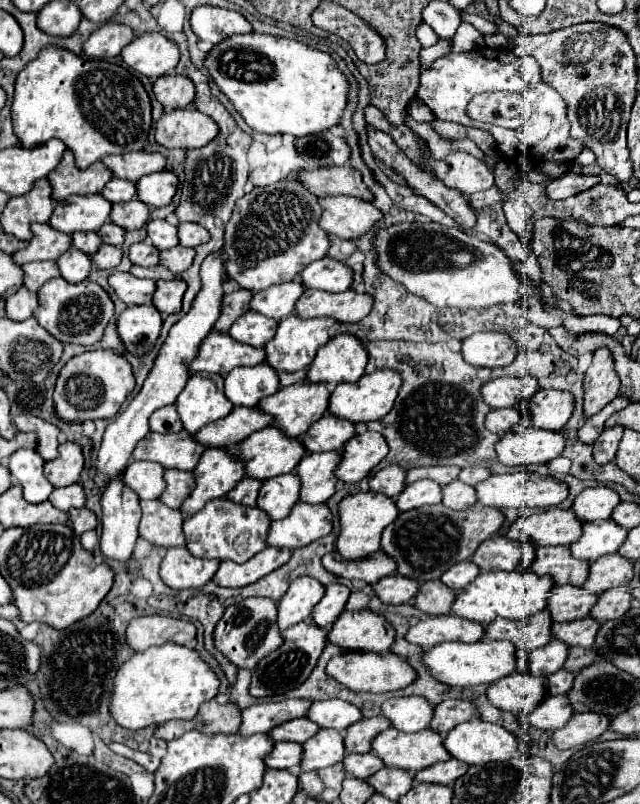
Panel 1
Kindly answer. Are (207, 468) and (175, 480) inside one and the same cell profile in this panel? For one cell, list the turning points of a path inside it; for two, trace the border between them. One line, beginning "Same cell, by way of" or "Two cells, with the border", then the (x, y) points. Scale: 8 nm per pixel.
Two cells, with the border (179, 510), (184, 499), (190, 495), (195, 487), (195, 479), (191, 471)

